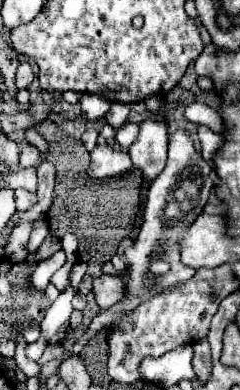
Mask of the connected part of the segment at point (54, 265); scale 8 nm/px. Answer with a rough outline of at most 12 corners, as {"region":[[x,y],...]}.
{"region":[[65,253],[37,265],[31,283],[45,291],[51,275],[65,265]]}

